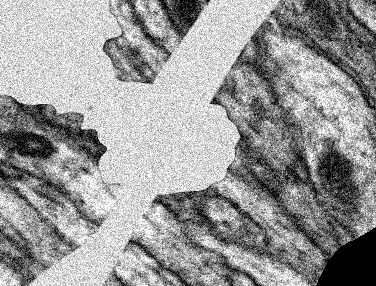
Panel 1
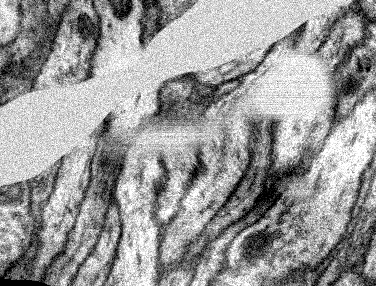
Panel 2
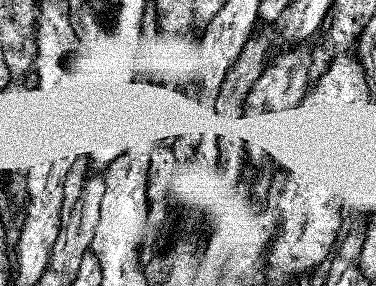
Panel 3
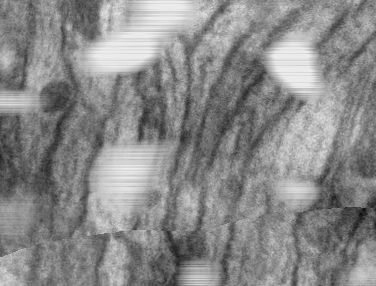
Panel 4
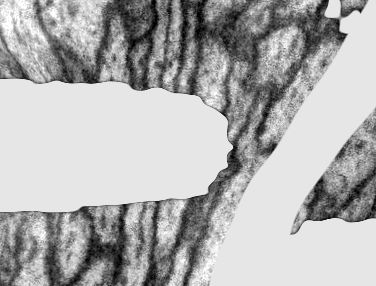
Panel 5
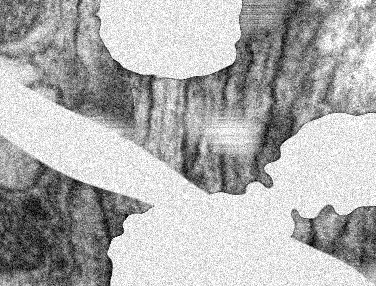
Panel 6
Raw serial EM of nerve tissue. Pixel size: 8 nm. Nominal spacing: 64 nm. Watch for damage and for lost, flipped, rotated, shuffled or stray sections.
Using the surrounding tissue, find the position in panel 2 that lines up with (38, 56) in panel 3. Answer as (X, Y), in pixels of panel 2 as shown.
(59, 12)

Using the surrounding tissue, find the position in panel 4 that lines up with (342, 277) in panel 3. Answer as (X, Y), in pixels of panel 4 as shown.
(357, 258)

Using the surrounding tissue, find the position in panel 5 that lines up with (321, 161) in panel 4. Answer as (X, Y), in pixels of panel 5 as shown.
(367, 168)

